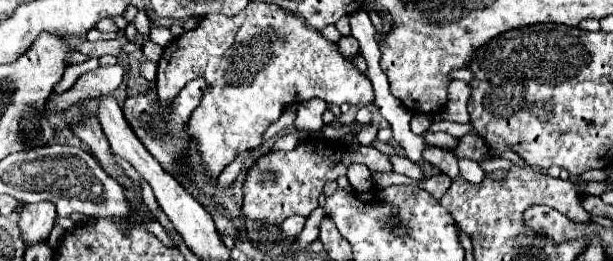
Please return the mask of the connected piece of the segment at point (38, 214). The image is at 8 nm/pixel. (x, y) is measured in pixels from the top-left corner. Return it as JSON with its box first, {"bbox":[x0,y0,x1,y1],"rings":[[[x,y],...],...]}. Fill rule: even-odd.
{"bbox":[20,201,56,245],"rings":[[[40,201],[40,203],[26,205],[26,209],[20,213],[20,229],[24,241],[28,245],[46,241],[52,231],[54,219],[56,219],[56,209],[52,203]]]}

